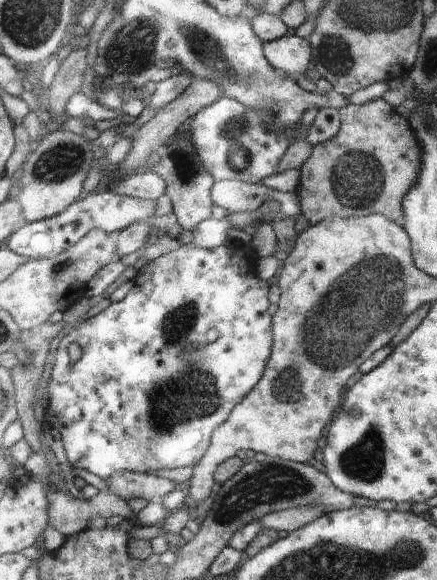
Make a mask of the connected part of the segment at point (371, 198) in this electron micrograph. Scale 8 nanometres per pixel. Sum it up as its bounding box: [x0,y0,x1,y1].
[296,98,421,225]

